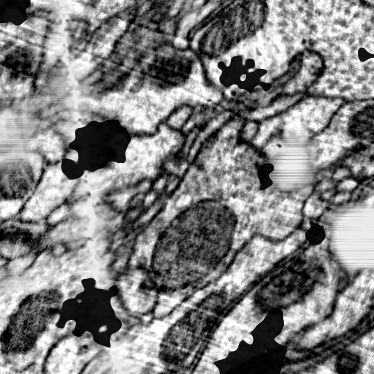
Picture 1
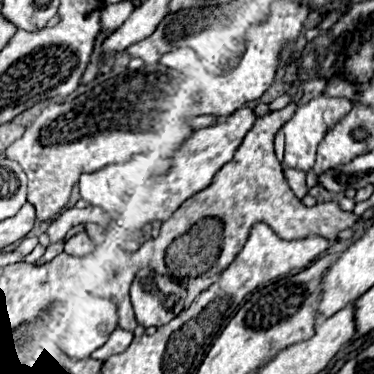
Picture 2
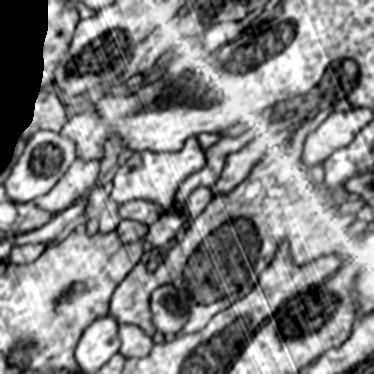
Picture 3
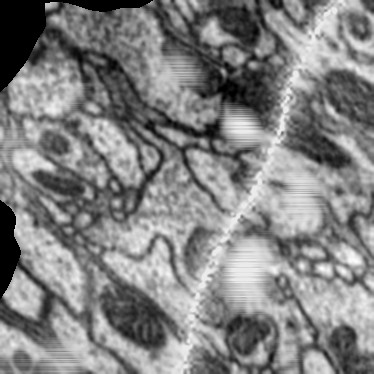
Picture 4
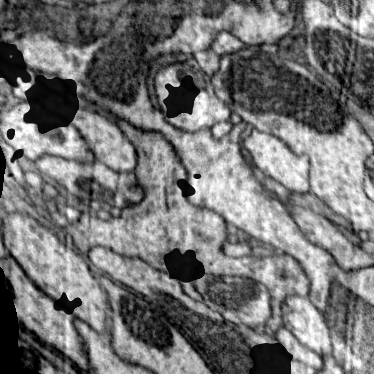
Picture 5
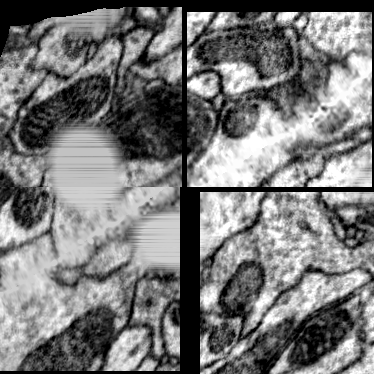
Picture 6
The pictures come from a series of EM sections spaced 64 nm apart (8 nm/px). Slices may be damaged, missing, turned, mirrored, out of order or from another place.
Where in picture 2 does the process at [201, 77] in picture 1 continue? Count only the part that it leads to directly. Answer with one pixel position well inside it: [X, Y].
[144, 106]

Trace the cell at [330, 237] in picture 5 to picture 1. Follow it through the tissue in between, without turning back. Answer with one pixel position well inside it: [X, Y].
[13, 240]

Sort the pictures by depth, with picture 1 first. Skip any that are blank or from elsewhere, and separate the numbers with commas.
1, 3, 4, 2, 6, 5

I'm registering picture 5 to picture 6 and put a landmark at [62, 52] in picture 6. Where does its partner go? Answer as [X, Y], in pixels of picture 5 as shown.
[362, 0]

